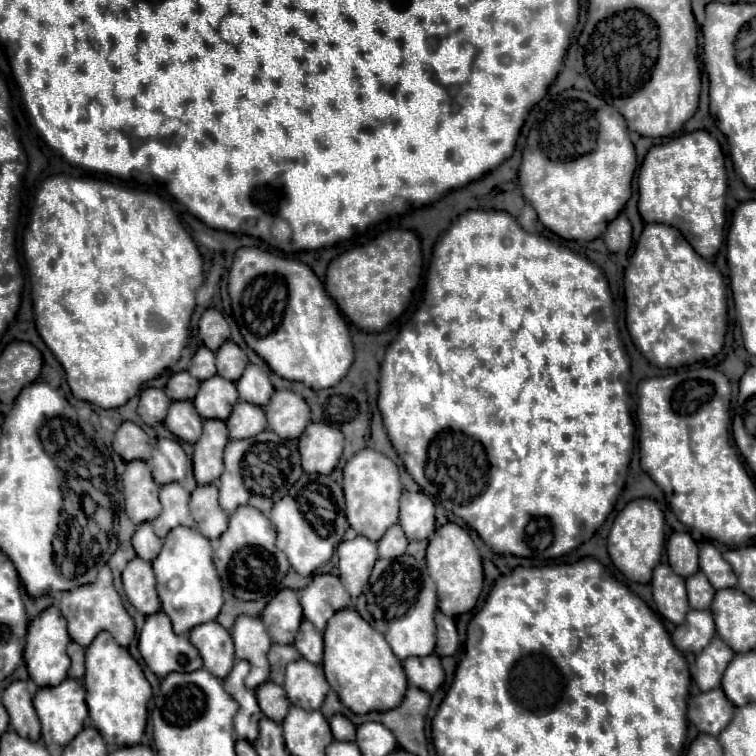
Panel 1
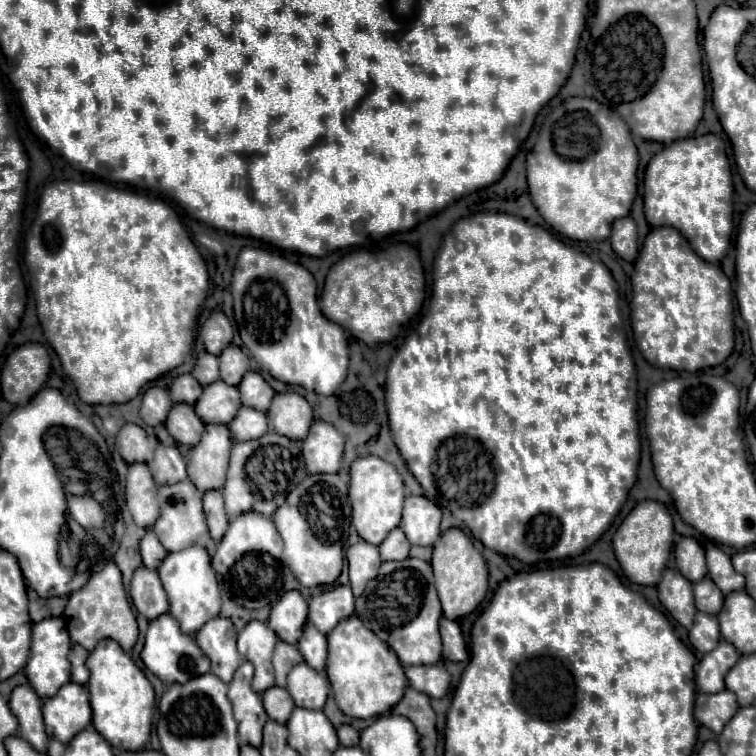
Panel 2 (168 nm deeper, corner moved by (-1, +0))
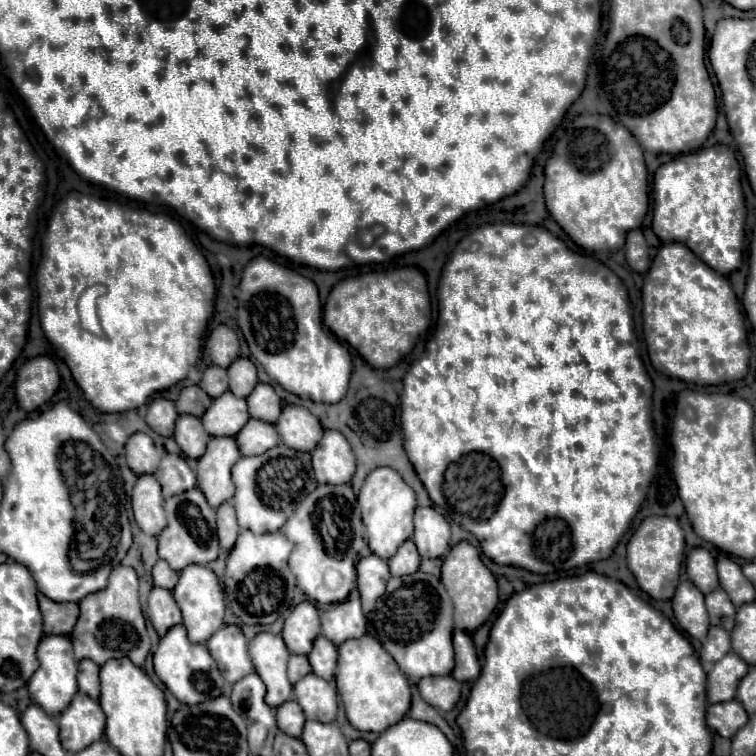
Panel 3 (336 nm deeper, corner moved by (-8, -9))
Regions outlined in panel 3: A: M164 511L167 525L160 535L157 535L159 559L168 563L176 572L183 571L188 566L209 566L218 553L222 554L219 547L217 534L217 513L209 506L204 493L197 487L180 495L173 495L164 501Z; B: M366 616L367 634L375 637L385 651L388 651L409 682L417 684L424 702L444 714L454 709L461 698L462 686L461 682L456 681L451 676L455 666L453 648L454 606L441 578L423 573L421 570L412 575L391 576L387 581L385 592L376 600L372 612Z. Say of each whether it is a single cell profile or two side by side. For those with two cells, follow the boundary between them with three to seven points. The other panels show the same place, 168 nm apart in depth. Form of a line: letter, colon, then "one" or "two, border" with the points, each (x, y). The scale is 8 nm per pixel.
A: one
B: two, border (450, 676), (429, 675), (416, 683)

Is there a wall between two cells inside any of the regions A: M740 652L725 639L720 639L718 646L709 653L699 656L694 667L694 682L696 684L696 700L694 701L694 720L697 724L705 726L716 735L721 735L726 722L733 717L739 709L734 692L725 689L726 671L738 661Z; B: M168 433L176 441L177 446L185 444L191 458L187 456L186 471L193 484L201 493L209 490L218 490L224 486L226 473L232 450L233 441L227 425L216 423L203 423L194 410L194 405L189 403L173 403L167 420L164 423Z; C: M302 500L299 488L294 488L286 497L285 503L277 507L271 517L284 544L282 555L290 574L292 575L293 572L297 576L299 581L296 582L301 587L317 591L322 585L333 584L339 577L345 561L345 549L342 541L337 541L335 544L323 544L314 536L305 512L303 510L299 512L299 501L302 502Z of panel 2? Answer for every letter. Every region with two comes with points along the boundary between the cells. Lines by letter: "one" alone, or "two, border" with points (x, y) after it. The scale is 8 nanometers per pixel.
A: two, border (724, 689), (716, 692), (697, 692)
B: two, border (206, 424), (199, 441), (188, 448)
C: one

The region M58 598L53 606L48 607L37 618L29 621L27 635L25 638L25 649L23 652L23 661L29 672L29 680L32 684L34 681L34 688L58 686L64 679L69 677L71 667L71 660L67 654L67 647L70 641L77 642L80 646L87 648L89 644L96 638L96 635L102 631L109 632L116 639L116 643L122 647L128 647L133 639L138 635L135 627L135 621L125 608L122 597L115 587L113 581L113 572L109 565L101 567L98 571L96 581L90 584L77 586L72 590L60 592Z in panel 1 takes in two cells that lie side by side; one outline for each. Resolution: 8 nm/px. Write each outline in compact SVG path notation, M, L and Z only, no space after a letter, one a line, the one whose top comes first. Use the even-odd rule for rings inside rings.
M109 565L101 567L98 571L96 581L90 584L77 586L72 590L60 592L55 602L60 609L64 619L67 621L68 634L71 641L77 642L80 646L87 648L102 631L109 632L116 639L116 643L122 647L128 647L133 639L138 635L135 621L125 608L122 597L115 587L113 572Z
M56 604L48 607L37 618L29 621L27 635L25 638L25 649L23 652L23 661L29 672L29 680L32 684L34 681L34 688L58 686L64 679L69 677L69 671L71 667L71 660L67 654L68 643L71 641L67 629L67 621L64 619L63 614L60 613L60 609L56 607Z

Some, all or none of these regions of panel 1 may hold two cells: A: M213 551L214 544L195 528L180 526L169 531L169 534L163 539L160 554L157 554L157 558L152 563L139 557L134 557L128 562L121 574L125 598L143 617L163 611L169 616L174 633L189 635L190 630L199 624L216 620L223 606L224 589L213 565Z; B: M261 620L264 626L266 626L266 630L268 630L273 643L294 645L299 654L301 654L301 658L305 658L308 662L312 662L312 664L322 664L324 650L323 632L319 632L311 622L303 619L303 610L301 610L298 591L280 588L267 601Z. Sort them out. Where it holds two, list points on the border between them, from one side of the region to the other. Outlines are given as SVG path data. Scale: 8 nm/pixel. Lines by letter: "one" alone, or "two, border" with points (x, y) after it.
A: two, border (151, 563), (156, 587), (161, 610)
B: two, border (303, 619), (296, 630), (293, 644)

